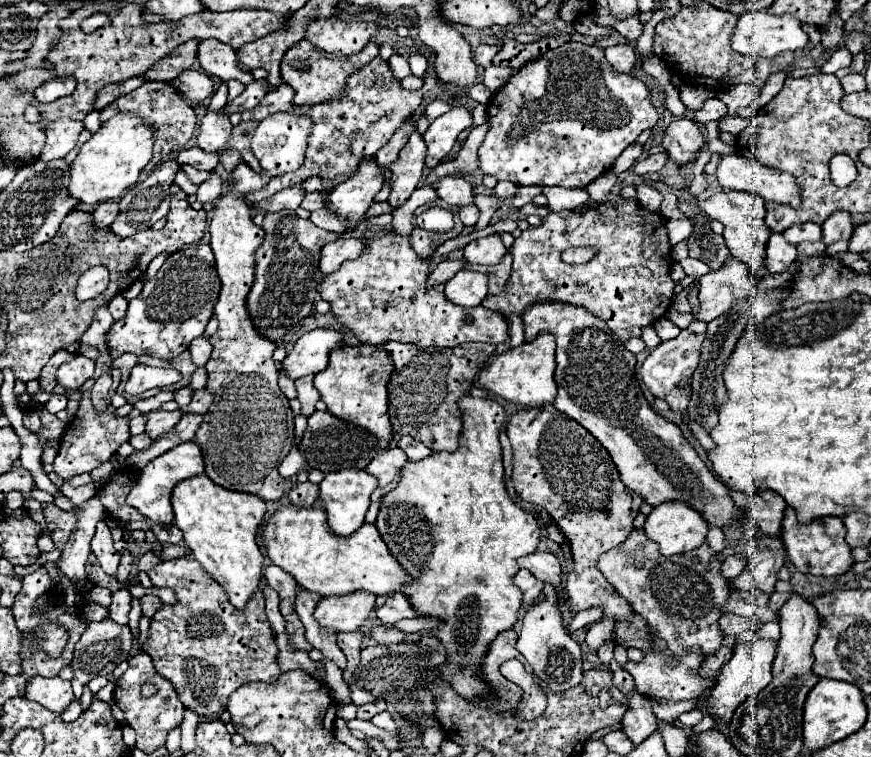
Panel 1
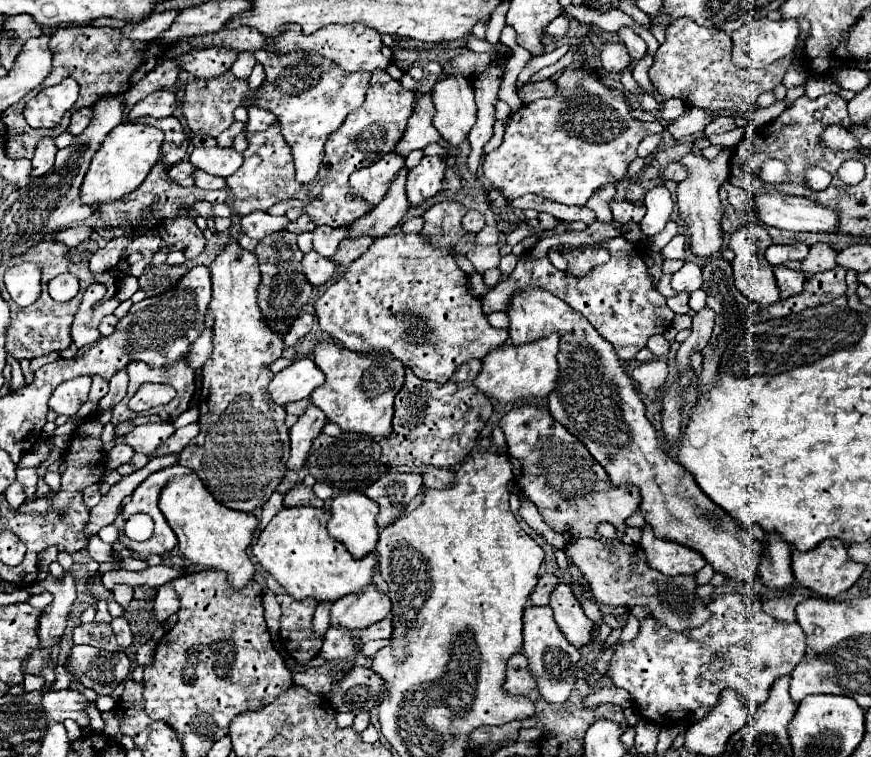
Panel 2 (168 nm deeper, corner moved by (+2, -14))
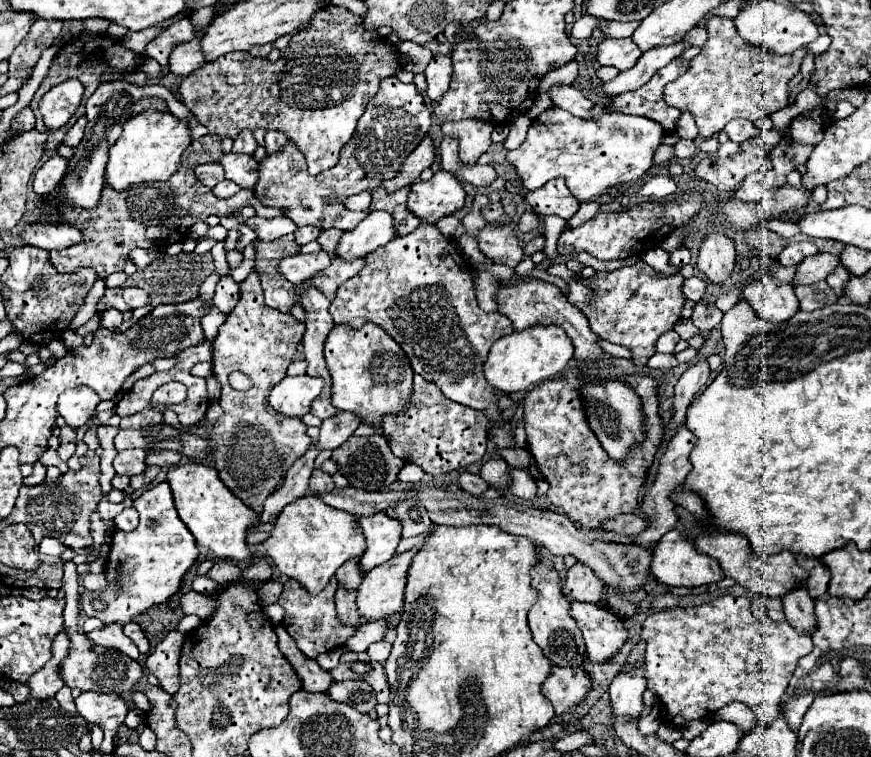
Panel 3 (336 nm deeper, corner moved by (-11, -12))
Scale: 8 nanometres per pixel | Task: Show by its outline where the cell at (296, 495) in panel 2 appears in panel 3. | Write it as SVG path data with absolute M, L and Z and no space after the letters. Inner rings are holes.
M314 469L312 477L310 477L310 485L308 485L308 493L310 495L318 495L324 497L324 493L330 493L334 489L334 481L328 473L324 473L322 469Z

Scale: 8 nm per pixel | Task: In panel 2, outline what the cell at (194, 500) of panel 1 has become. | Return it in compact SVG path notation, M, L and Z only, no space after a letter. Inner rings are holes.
M195 473L171 477L161 491L159 509L179 539L179 551L191 563L205 565L207 569L227 571L233 587L245 587L253 579L255 567L247 555L247 547L251 545L259 523L253 513L231 511L217 503Z

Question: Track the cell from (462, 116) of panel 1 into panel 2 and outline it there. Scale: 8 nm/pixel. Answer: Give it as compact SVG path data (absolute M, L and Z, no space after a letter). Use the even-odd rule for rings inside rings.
M423 157L421 163L407 173L407 199L411 207L423 205L443 189L445 161L443 157Z

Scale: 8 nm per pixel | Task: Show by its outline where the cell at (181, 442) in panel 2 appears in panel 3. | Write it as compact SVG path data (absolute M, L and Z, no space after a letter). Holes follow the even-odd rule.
M164 449L158 453L148 453L146 465L160 465L160 467L174 467L182 461L182 453L174 453L172 449Z

